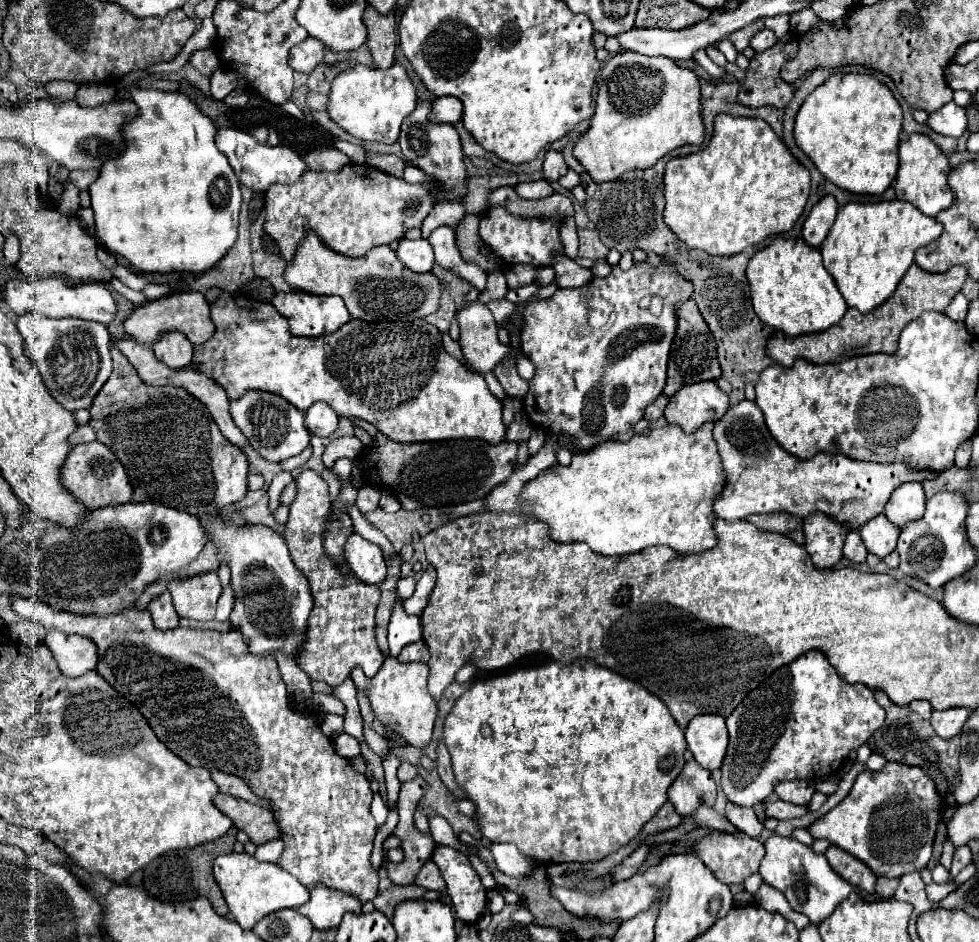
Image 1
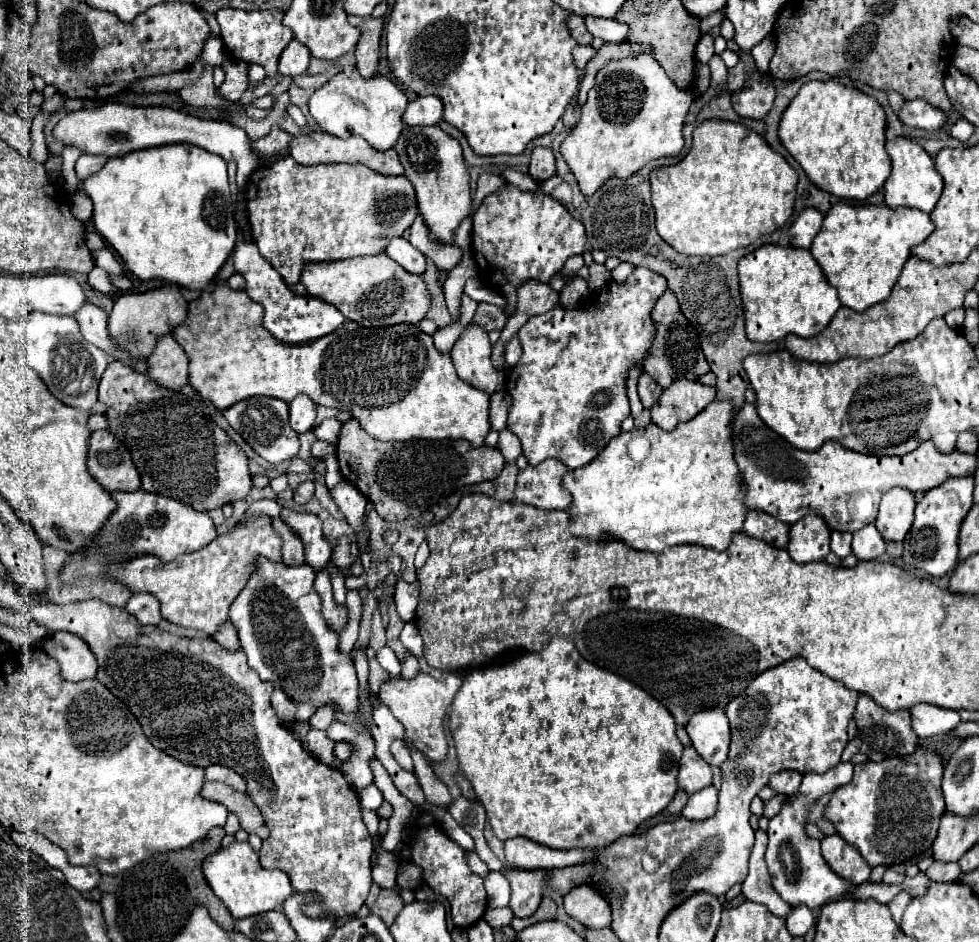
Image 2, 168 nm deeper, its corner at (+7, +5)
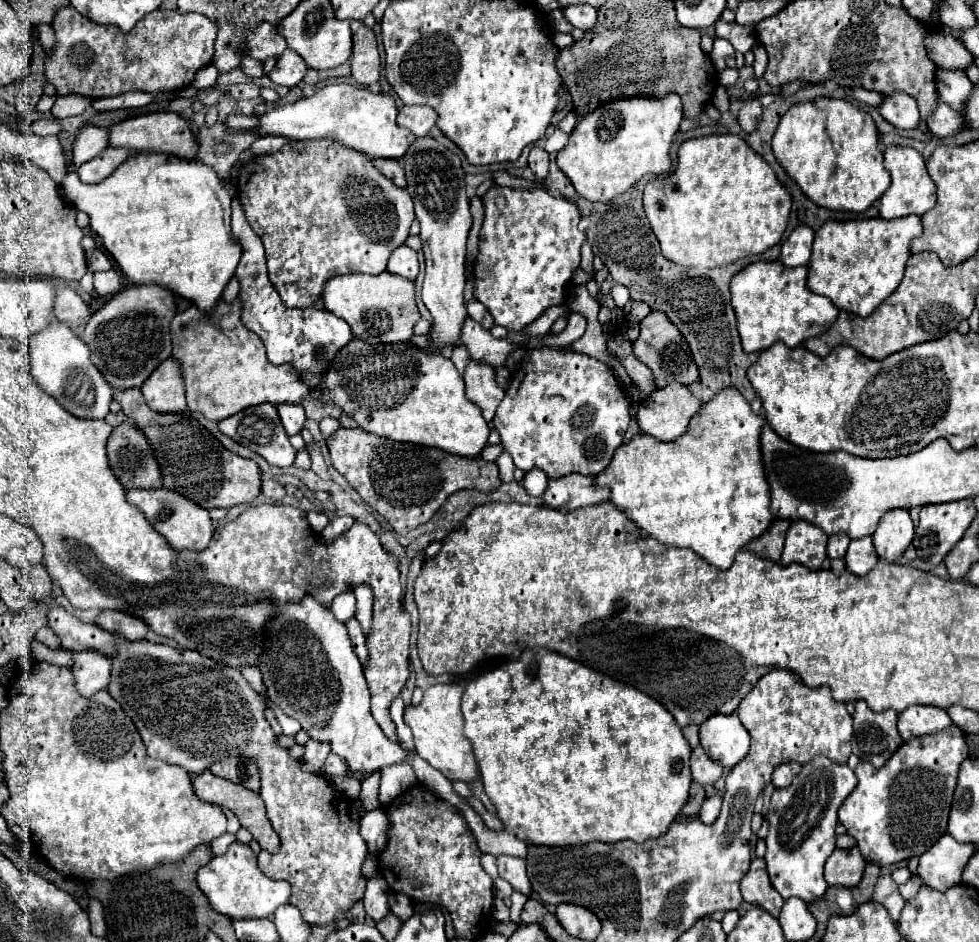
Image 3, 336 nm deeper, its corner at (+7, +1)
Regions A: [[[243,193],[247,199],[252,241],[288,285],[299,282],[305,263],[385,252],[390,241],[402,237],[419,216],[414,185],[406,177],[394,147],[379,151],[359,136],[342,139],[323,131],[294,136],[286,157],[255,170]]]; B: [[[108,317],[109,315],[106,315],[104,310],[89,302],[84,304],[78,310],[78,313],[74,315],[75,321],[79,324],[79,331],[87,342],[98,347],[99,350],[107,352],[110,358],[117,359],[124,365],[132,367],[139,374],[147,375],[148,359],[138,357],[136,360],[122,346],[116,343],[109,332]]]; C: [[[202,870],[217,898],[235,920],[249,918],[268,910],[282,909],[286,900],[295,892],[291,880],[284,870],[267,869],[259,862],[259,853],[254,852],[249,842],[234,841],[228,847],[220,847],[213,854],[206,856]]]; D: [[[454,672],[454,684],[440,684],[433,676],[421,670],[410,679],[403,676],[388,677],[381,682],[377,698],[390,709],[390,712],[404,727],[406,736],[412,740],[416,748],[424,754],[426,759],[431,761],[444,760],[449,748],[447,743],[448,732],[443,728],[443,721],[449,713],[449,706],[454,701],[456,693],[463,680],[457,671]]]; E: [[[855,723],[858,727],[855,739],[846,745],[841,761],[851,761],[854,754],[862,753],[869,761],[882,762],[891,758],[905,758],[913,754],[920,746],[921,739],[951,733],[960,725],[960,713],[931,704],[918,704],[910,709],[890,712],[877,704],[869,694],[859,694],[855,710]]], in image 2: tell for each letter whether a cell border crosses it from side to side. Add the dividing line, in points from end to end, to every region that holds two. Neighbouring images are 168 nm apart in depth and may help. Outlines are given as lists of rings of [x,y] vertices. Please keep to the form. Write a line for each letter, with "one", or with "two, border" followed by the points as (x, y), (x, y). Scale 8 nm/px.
A: two, border (287, 154), (295, 161), (303, 164), (320, 162), (362, 163), (384, 175), (404, 175)
B: one
C: one
D: one
E: two, border (910, 709), (910, 725), (920, 739)

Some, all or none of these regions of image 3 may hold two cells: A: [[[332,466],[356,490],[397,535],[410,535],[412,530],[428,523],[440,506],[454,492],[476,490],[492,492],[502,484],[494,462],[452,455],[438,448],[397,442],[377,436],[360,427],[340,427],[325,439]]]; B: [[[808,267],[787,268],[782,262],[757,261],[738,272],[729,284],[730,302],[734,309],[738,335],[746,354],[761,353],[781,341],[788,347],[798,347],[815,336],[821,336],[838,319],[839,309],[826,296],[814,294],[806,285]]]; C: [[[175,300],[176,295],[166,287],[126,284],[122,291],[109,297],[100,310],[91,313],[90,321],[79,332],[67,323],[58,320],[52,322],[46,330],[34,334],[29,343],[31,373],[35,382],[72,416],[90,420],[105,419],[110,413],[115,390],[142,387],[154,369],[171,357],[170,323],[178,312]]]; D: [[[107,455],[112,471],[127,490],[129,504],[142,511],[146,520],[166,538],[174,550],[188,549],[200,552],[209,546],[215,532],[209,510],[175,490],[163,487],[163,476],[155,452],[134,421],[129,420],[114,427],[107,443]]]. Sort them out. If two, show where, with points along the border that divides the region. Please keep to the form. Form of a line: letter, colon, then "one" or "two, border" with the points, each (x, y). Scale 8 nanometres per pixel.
A: one
B: one
C: two, border (78, 332), (78, 336), (90, 352), (89, 359), (101, 376), (115, 389)
D: two, border (162, 487), (133, 487), (127, 491)

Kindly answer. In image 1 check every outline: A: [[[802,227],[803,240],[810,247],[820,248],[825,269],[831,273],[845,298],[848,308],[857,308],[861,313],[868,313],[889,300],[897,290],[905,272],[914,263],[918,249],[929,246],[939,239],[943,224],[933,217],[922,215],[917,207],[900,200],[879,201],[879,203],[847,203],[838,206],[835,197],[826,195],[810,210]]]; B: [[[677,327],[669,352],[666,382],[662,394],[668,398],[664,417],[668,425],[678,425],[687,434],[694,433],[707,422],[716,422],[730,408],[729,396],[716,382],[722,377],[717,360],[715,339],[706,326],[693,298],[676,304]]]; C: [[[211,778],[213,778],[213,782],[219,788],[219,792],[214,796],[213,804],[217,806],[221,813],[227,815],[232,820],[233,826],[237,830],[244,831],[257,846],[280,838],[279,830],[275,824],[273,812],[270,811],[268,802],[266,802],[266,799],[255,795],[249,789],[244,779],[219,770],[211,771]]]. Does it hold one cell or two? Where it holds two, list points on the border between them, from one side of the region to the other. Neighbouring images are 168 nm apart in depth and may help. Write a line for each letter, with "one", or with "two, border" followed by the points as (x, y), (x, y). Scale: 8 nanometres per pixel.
A: two, border (840, 206), (834, 221), (819, 245), (820, 247)
B: two, border (715, 382), (705, 380), (684, 384), (668, 398)
C: two, border (219, 792), (244, 799), (268, 807)

